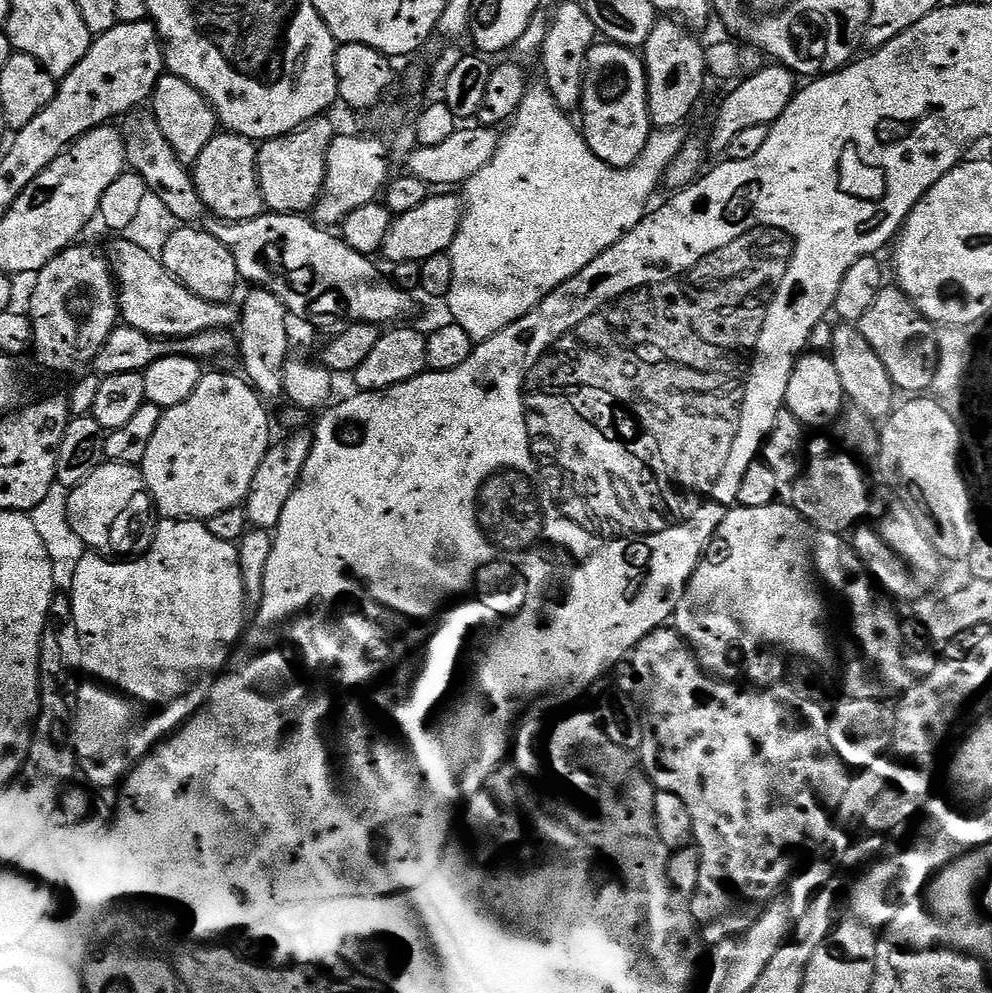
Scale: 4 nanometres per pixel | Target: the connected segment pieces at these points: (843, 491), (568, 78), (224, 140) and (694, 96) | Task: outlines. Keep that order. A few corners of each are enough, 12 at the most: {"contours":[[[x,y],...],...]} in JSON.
{"contours":[[[855,455],[809,459],[790,485],[794,511],[824,532],[868,516]],[[583,3],[560,4],[538,49],[543,87],[580,107],[586,54],[597,43]],[[218,134],[194,165],[209,213],[253,220],[265,211],[258,148]],[[672,18],[642,49],[653,129],[679,128],[704,92],[705,45]]]}

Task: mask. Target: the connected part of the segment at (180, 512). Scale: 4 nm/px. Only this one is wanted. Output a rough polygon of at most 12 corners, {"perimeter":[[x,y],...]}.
{"perimeter":[[201,375],[142,465],[155,511],[243,505],[274,440],[243,375]]}

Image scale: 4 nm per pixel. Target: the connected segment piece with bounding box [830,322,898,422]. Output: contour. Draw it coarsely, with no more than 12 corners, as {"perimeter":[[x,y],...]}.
{"perimeter":[[855,323],[833,327],[830,355],[847,403],[892,415],[886,366]]}

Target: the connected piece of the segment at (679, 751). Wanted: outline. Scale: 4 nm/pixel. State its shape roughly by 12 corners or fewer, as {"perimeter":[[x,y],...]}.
{"perimeter":[[672,626],[632,649],[654,787],[690,809],[692,918],[743,936],[823,845],[829,709],[739,688]]}

